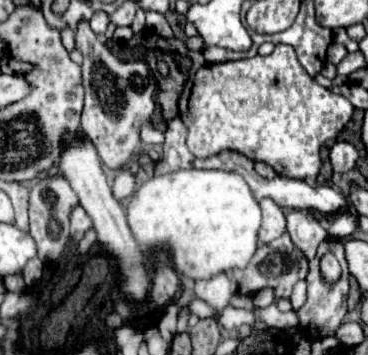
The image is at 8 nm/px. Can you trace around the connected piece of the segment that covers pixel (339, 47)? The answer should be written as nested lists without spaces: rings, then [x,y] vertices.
[[[333,42],[331,48],[327,48],[327,60],[333,62],[333,64],[339,64],[347,54],[349,54],[347,48],[343,44],[339,44],[339,42]]]

